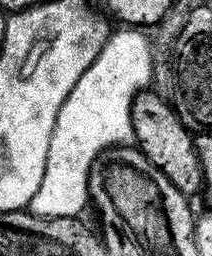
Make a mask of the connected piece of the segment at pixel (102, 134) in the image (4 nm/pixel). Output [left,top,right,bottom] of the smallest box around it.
[29,27,153,219]

